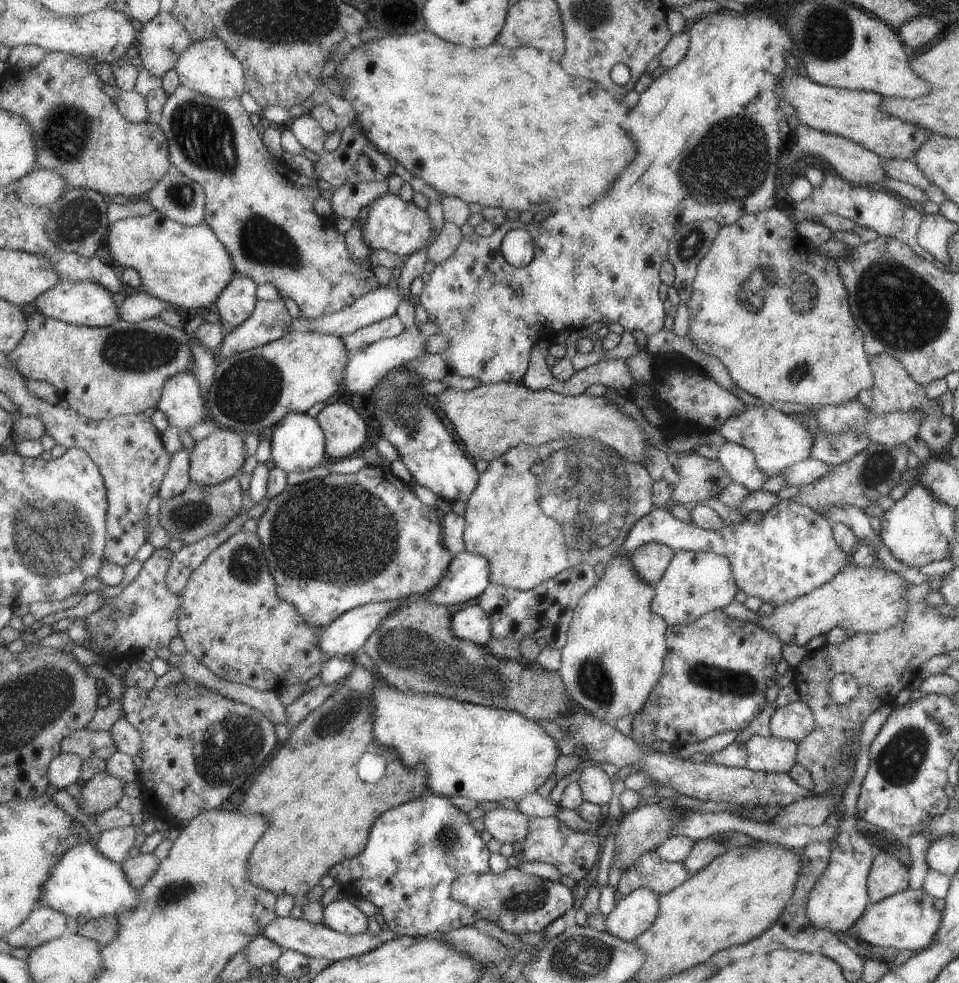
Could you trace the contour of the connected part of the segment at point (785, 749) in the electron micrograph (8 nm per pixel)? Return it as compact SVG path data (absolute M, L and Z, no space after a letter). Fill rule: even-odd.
M752 736L747 745L747 766L752 771L787 773L797 762L798 743L777 737Z

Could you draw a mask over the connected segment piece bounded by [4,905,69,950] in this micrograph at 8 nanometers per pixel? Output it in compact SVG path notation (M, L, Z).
M42 905L23 924L5 936L4 940L13 948L32 950L67 934L67 922L69 918L65 913Z

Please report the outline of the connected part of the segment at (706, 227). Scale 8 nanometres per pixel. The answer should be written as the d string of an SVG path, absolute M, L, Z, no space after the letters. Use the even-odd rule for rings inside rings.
M703 219L681 225L670 238L667 260L673 265L673 286L686 306L692 293L696 266L709 250L720 226L713 219Z

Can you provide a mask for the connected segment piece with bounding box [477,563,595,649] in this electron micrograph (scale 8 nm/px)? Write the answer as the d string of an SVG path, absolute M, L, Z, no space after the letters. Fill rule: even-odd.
M577 563L559 571L526 591L490 583L478 594L478 605L489 615L495 639L520 642L524 638L543 638L547 646L561 649L566 644L566 632L573 609L582 594L595 584L595 572L589 563Z

